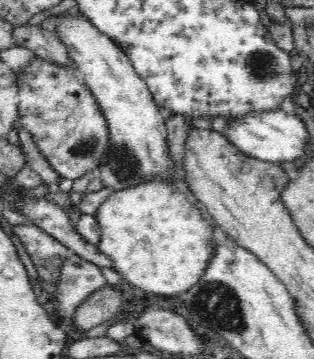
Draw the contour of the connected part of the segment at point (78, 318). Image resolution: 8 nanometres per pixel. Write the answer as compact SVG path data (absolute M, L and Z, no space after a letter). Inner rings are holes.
M108 284L79 304L71 317L74 321L73 328L80 332L87 331L117 316L125 306L126 304L121 301L121 291Z

